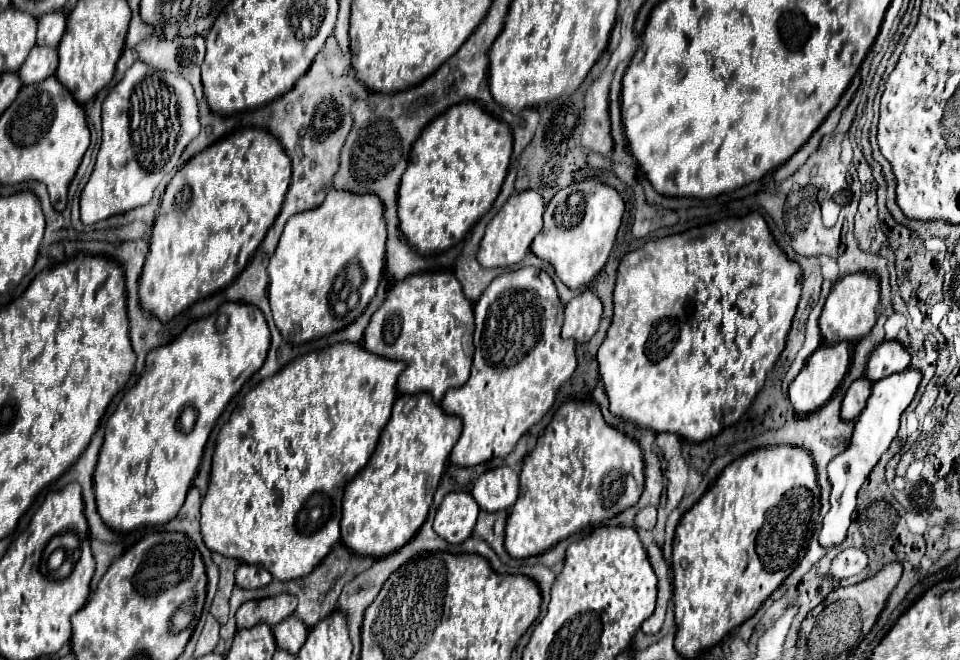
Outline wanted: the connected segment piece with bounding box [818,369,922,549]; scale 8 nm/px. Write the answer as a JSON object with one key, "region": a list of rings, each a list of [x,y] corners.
{"region":[[[906,369],[902,373],[894,373],[886,379],[880,379],[878,383],[872,385],[872,395],[870,395],[864,411],[856,419],[854,435],[852,435],[848,449],[828,463],[828,481],[832,485],[830,511],[824,517],[822,531],[820,531],[820,537],[818,537],[818,543],[824,549],[832,549],[846,539],[846,529],[848,529],[850,517],[856,509],[856,493],[862,487],[862,483],[866,481],[866,477],[870,475],[870,471],[874,469],[874,465],[880,461],[882,453],[894,441],[898,427],[900,427],[900,415],[910,405],[910,401],[914,399],[916,389],[920,385],[920,379],[922,379],[920,371]]]}

